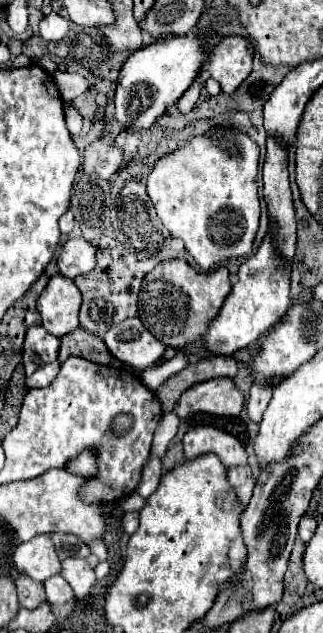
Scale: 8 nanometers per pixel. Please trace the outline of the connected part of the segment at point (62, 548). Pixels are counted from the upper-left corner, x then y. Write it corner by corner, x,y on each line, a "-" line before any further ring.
52,533
50,537
52,537
54,545
56,545
56,553
58,553
60,559
66,559
66,557
88,557
90,555
88,545
80,537
66,535
66,533

